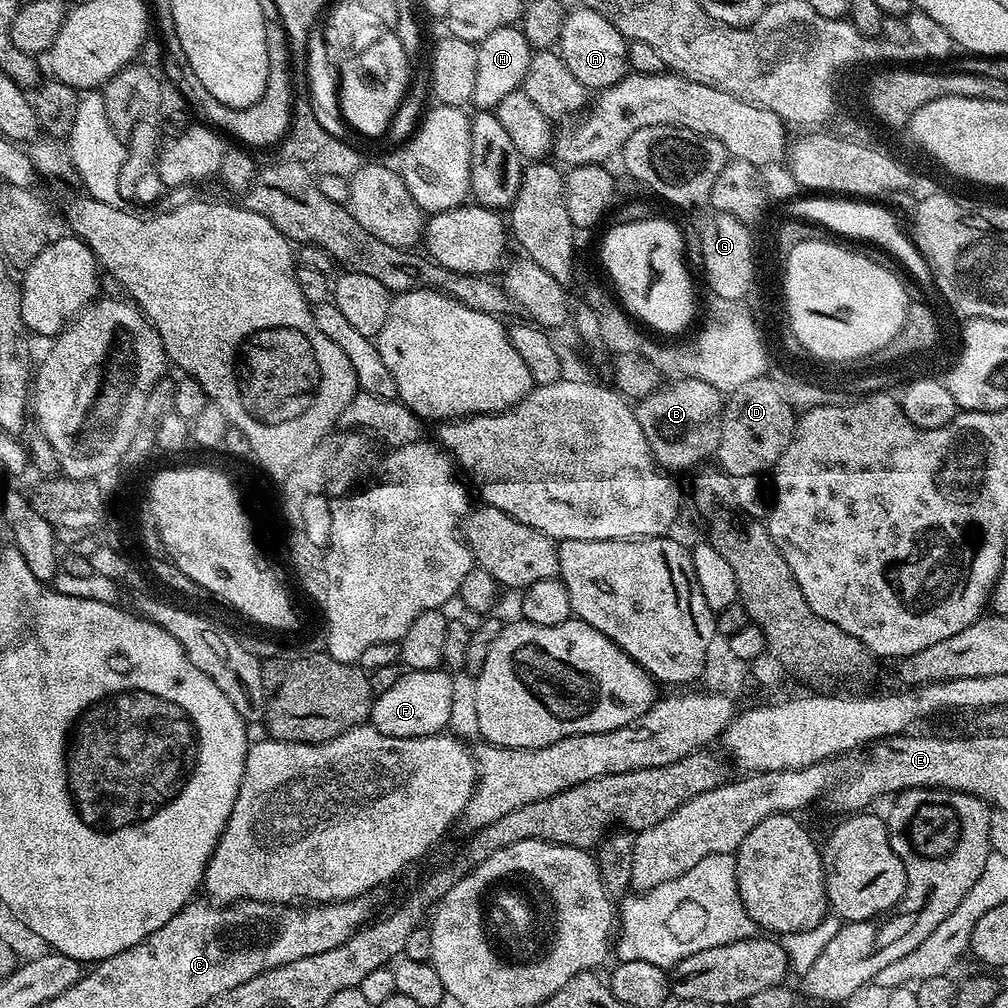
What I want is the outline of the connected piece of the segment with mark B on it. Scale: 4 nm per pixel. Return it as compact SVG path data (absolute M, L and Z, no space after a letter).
M694 377L661 383L656 391L638 401L634 408L638 426L642 426L642 434L646 434L652 457L661 469L677 474L676 472L684 472L687 468L695 469L715 457L725 403L720 390L709 382Z

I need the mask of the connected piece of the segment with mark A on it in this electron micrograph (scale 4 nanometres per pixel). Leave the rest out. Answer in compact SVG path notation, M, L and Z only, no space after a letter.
M590 7L574 8L564 17L558 51L566 66L570 66L570 74L574 74L584 88L603 90L629 75L628 45L624 35L600 12Z

